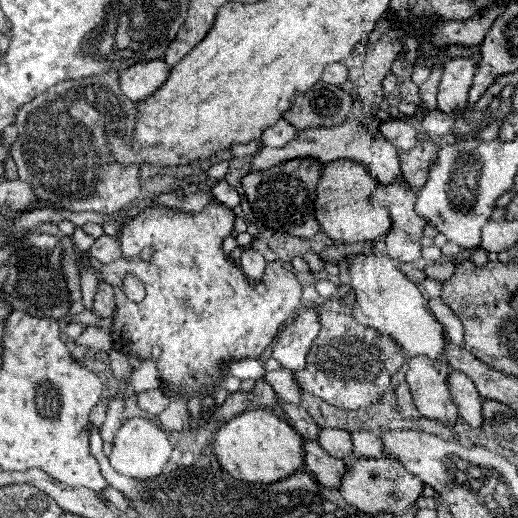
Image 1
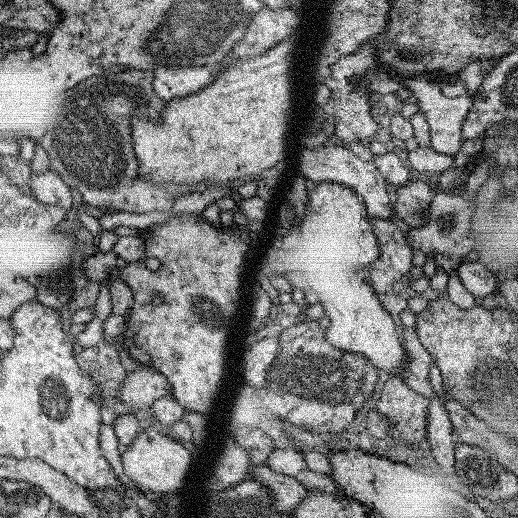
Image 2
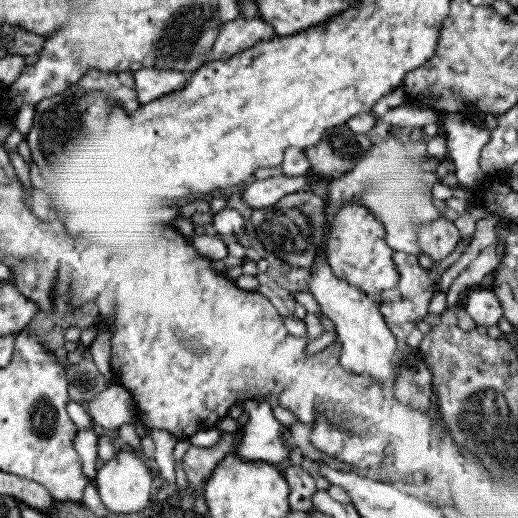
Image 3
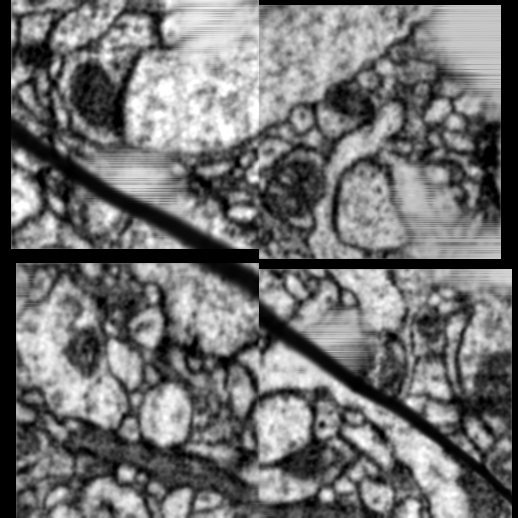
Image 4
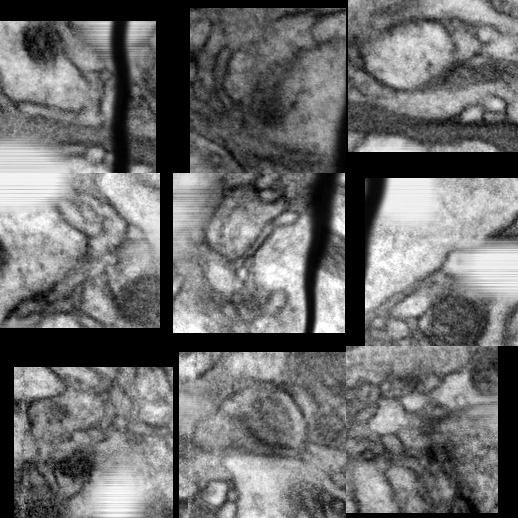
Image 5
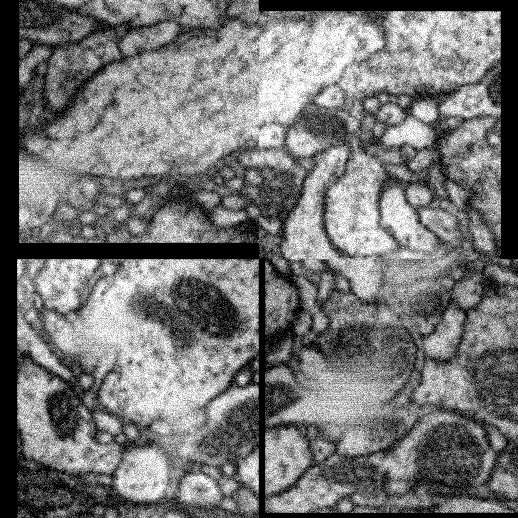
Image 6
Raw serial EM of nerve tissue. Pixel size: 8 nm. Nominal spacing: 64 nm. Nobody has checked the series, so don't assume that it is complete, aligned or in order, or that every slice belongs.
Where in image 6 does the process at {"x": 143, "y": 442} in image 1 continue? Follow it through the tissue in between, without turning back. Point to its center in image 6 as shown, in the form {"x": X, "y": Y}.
{"x": 143, "y": 475}

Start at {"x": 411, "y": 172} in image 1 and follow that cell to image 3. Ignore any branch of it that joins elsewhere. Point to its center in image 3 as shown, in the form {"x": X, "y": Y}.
{"x": 439, "y": 239}

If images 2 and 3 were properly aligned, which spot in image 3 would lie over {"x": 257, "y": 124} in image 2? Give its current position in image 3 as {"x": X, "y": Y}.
{"x": 228, "y": 134}

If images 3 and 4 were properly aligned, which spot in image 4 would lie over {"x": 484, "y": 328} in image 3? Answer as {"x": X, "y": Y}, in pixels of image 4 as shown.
{"x": 500, "y": 292}

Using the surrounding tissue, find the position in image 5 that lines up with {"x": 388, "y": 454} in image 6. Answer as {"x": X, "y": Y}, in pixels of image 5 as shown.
{"x": 200, "y": 426}

